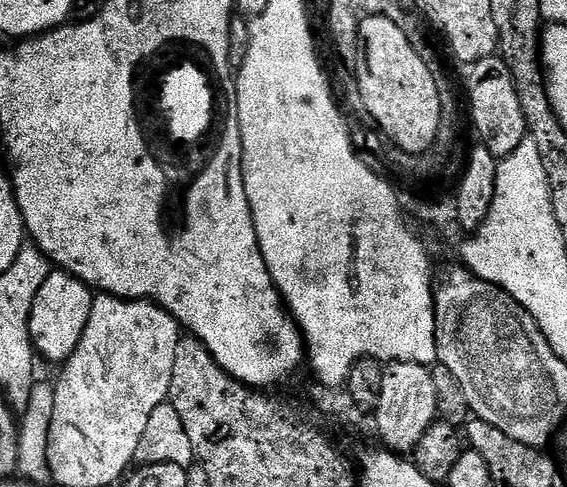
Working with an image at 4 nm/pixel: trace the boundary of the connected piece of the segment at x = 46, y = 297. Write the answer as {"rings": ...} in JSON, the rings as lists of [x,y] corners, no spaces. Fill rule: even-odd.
{"rings":[[[52,270],[41,282],[31,306],[31,317],[27,329],[31,331],[31,343],[38,355],[47,360],[66,362],[73,354],[81,334],[89,322],[93,292],[82,280],[70,272]]]}

